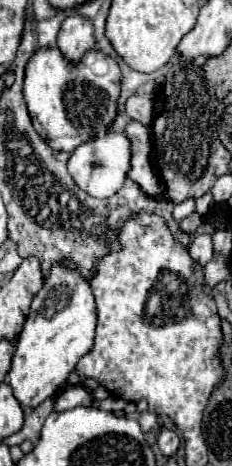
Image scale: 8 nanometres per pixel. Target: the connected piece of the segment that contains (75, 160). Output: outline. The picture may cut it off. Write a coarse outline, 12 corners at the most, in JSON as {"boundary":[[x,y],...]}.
{"boundary":[[107,133],[67,161],[73,181],[113,197],[131,169],[131,141]]}

